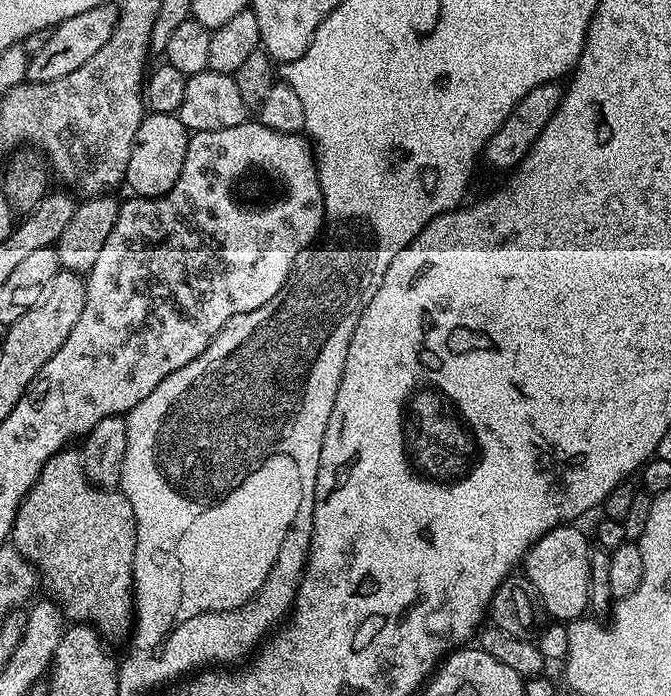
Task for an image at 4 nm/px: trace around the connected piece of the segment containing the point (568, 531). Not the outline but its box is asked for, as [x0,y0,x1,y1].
[522,523,593,621]

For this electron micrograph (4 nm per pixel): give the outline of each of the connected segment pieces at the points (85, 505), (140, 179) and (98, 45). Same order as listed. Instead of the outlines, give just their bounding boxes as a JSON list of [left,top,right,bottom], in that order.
[[10,451,136,640],[124,112,189,197],[28,2,120,82]]

